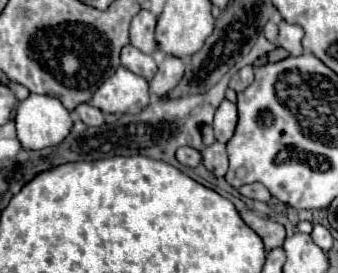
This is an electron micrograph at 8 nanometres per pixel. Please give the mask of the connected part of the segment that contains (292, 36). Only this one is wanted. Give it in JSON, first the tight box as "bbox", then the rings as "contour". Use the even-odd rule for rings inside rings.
{"bbox":[278,21,304,55],"contour":[[[286,21],[278,23],[278,45],[284,47],[290,55],[302,55],[302,35],[304,31],[298,25],[290,25]]]}

